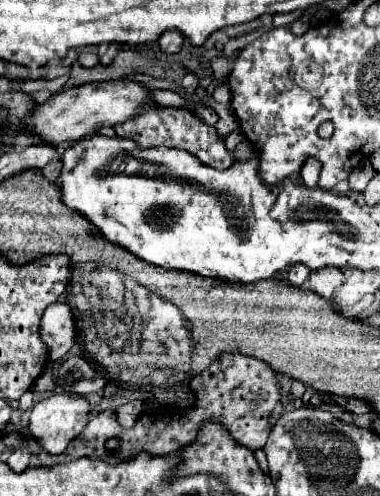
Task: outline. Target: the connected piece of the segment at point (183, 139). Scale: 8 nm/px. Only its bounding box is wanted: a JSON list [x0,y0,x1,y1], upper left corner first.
[114,106,232,170]

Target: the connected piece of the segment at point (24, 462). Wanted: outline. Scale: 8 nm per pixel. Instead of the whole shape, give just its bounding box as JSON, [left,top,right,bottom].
[8,450,32,472]

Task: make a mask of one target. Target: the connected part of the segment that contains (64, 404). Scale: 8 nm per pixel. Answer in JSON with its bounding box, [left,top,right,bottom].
[28,394,90,454]

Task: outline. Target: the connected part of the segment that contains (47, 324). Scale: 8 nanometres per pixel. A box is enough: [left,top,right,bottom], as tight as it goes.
[40,300,76,360]

